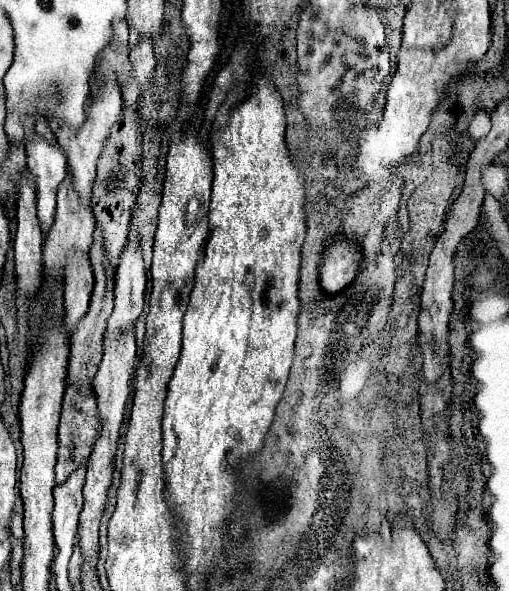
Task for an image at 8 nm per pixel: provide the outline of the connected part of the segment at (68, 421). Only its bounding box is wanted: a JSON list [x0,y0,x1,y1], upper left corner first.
[56,388,100,484]

